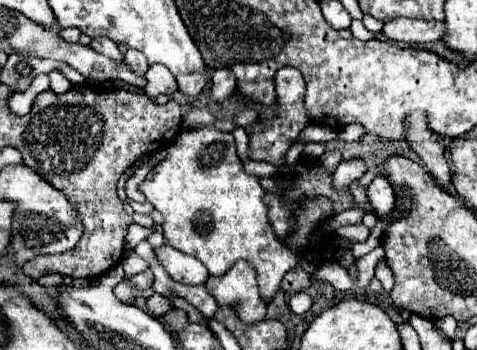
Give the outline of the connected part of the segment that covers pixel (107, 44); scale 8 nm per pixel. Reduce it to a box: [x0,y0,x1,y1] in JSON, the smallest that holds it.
[91,38,123,62]

